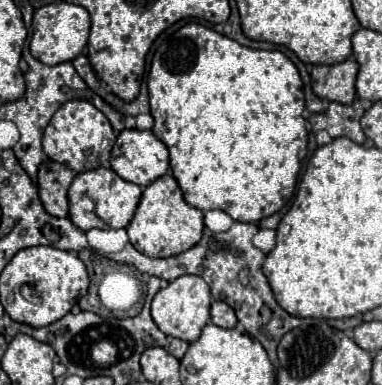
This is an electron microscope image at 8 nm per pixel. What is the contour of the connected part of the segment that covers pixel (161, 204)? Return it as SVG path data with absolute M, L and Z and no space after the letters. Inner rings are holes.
M165 173L163 177L159 177L157 181L153 181L143 189L143 197L139 201L135 217L127 225L129 243L149 257L179 255L197 245L197 241L201 239L201 231L203 231L203 211L185 203L183 193L171 173Z

